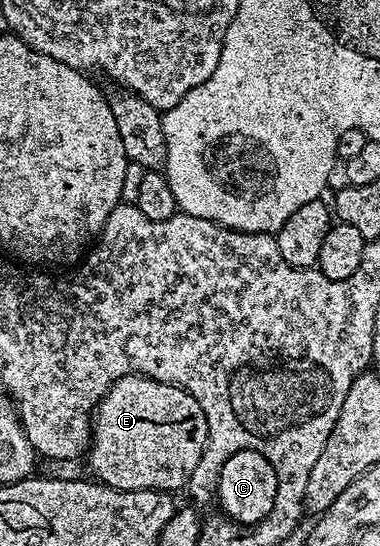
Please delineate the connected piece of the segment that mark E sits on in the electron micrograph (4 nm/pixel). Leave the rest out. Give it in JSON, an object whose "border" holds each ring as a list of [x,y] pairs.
{"border":[[[126,375],[108,389],[93,412],[93,430],[89,444],[89,471],[106,487],[122,491],[165,491],[175,493],[186,488],[190,474],[201,461],[207,441],[207,418],[197,401],[187,391],[171,383],[144,379],[142,375]]]}

